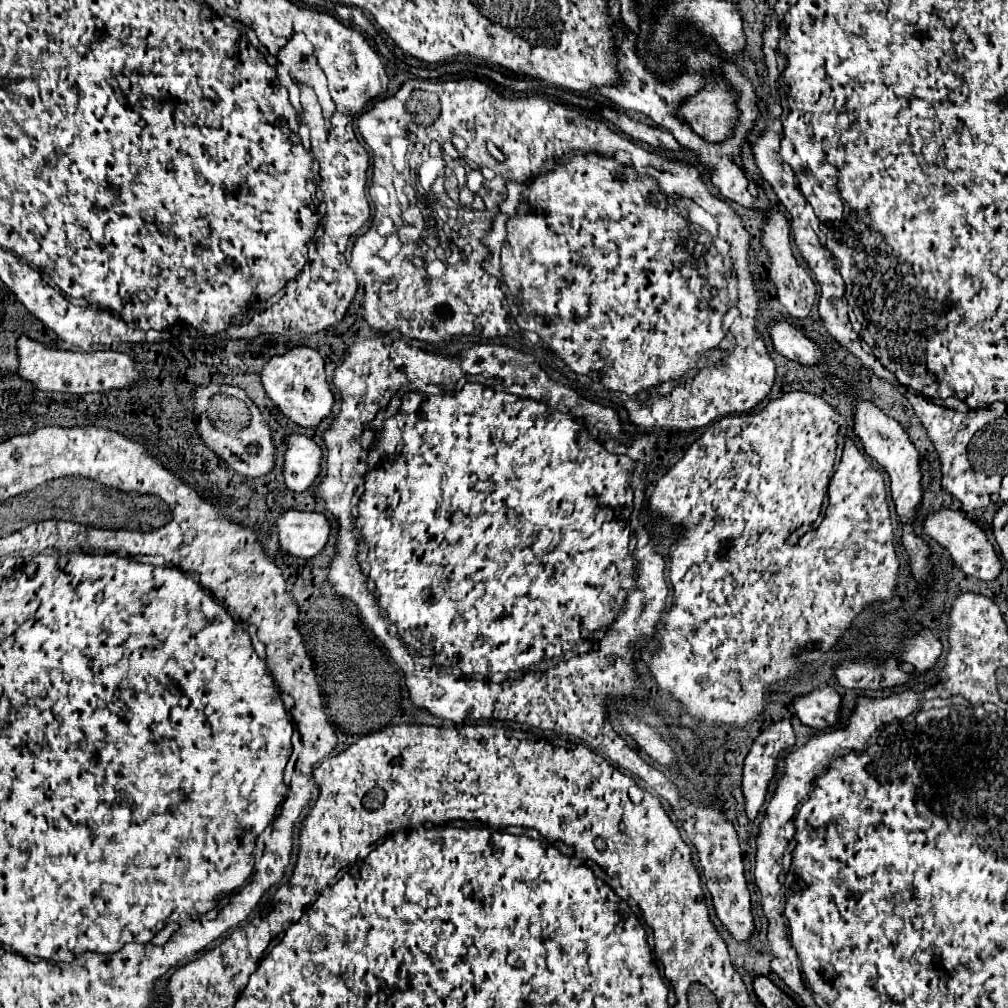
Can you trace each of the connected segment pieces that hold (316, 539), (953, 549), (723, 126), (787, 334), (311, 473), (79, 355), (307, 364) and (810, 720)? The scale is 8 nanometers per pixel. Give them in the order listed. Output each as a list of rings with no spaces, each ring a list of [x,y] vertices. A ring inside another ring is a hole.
[[[286,510],[276,520],[280,548],[290,556],[312,558],[328,542],[330,524],[320,512]]]
[[[940,510],[940,512],[934,512],[930,516],[924,518],[922,522],[922,528],[924,532],[936,540],[942,548],[946,548],[952,556],[952,560],[968,574],[968,576],[974,576],[978,580],[994,580],[1000,570],[1002,570],[1002,564],[996,556],[996,550],[994,546],[990,544],[990,540],[986,538],[984,530],[974,524],[972,520],[964,518],[960,512],[954,512],[954,510]]]
[[[716,78],[708,80],[708,84],[696,96],[688,98],[678,114],[704,140],[722,142],[730,136],[734,124],[738,122],[734,100],[736,98],[728,84]]]
[[[778,320],[768,326],[774,350],[790,360],[802,362],[802,364],[816,364],[822,358],[822,352],[814,346],[810,338],[806,338],[800,330],[796,330],[792,324]]]
[[[298,432],[286,434],[284,442],[284,482],[290,490],[302,492],[320,472],[320,446],[312,438]]]
[[[20,336],[16,346],[18,346],[18,376],[40,390],[70,392],[70,394],[104,392],[112,388],[132,386],[140,376],[134,368],[134,360],[128,354],[114,350],[68,352],[68,350],[48,348],[46,344],[32,340],[28,336]]]
[[[294,346],[294,348],[288,348],[286,354],[282,354],[282,356],[272,356],[264,364],[260,378],[264,384],[266,396],[282,410],[284,416],[292,418],[298,426],[314,428],[332,410],[334,396],[332,396],[330,386],[326,382],[324,360],[318,354],[318,350],[314,350],[314,348]]]
[[[832,686],[816,688],[810,694],[796,696],[792,700],[794,712],[798,718],[812,728],[826,728],[838,720],[840,710],[840,696]]]

